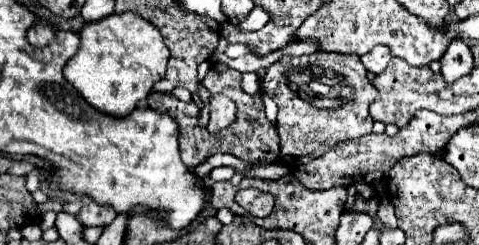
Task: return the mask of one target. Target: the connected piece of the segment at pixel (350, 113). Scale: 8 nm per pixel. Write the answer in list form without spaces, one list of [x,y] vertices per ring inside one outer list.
[[[320,52],[314,56],[282,56],[268,68],[262,88],[278,104],[280,146],[334,148],[338,142],[372,132],[368,106],[380,92],[366,78],[366,70],[356,54]]]

